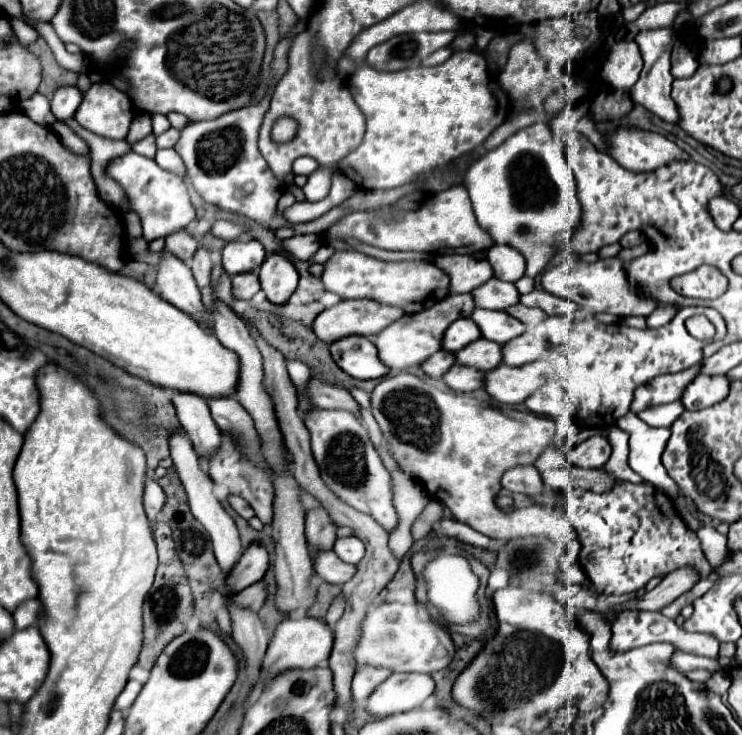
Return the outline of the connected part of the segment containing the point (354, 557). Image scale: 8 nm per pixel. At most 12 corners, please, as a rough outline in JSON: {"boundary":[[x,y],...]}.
{"boundary":[[354,536],[338,538],[334,552],[348,564],[358,564],[364,544]]}

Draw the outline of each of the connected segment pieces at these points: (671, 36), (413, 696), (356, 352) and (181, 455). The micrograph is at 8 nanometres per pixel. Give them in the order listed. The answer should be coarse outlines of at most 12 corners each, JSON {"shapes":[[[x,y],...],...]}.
{"shapes":[[[676,32],[636,36],[644,58],[630,98],[666,122],[678,122],[670,96]],[[392,674],[364,702],[378,718],[420,708],[430,674]],[[364,336],[330,346],[334,362],[358,380],[388,374]],[[182,432],[170,434],[174,468],[194,518],[208,530],[222,572],[242,554],[234,520]]]}

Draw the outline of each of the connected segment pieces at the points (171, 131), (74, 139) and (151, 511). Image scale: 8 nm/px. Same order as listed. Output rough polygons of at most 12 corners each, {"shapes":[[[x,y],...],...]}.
{"shapes":[[[168,128],[156,136],[158,148],[172,148],[180,132]],[[54,122],[58,134],[68,150],[74,154],[88,154],[86,144],[68,124]],[[156,480],[144,482],[142,500],[154,526],[164,492]]]}

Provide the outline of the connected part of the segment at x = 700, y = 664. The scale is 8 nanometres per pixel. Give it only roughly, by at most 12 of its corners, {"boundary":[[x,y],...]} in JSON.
{"boundary":[[686,654],[674,656],[674,668],[686,674],[696,668],[718,670],[718,660]]}

